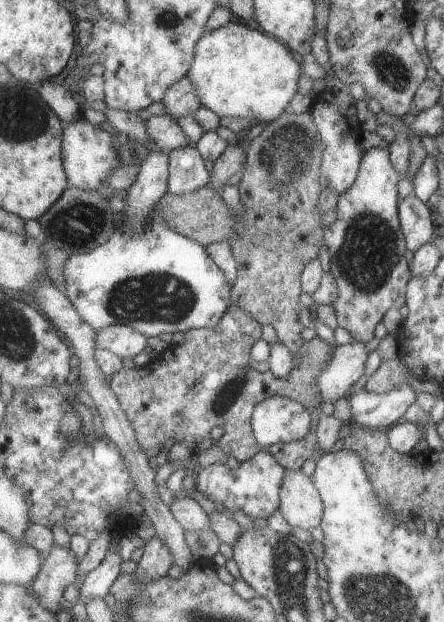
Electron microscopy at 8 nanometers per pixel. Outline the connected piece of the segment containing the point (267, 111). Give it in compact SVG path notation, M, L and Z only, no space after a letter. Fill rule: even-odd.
M229 22L200 37L196 55L192 61L192 69L188 71L187 76L196 87L196 95L198 95L200 103L221 118L224 116L245 117L268 123L290 111L290 103L296 97L296 93L299 93L302 74L304 73L301 59L280 39L272 37L267 32L250 29L246 25Z

